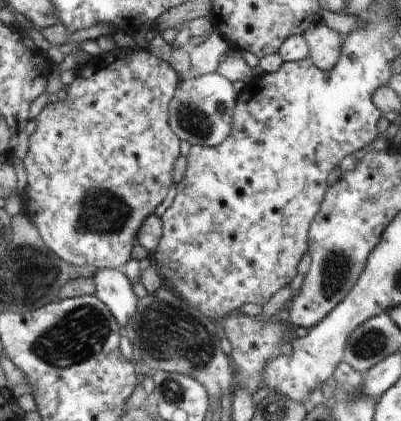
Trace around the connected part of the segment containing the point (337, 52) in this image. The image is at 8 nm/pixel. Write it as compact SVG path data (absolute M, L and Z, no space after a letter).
M323 23L313 26L302 33L307 41L308 57L325 71L332 71L340 63L341 53L344 52L344 37Z

